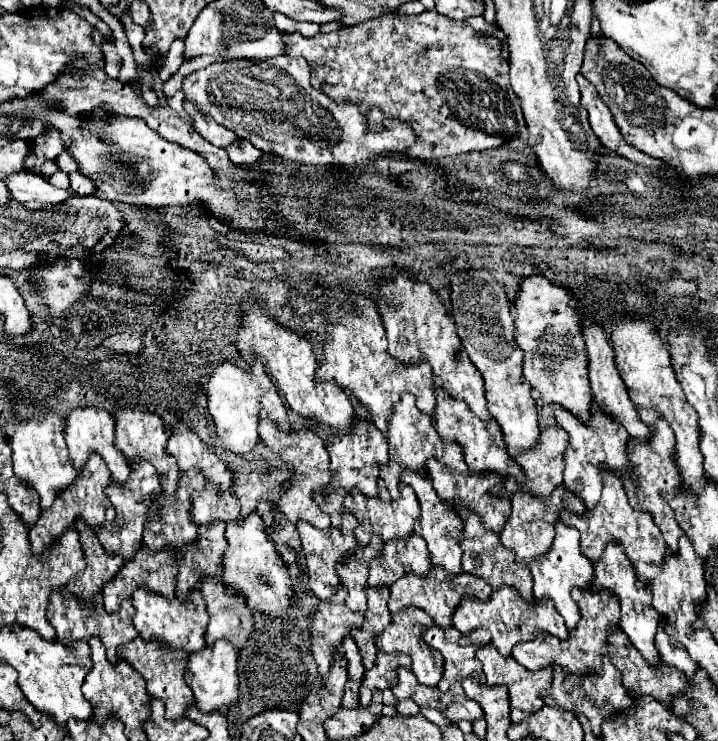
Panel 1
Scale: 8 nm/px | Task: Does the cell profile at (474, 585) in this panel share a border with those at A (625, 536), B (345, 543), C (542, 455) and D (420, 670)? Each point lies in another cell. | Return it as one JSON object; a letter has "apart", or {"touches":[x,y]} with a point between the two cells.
{"A":"apart","B":"apart","C":"apart","D":{"touches":[416,607]}}

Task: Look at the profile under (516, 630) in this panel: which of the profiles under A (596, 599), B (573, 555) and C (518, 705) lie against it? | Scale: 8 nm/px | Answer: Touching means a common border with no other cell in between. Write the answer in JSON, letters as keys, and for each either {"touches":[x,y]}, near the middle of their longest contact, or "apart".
{"A":{"touches":[542,633]},"B":{"touches":[556,609]},"C":{"touches":[498,650]}}

